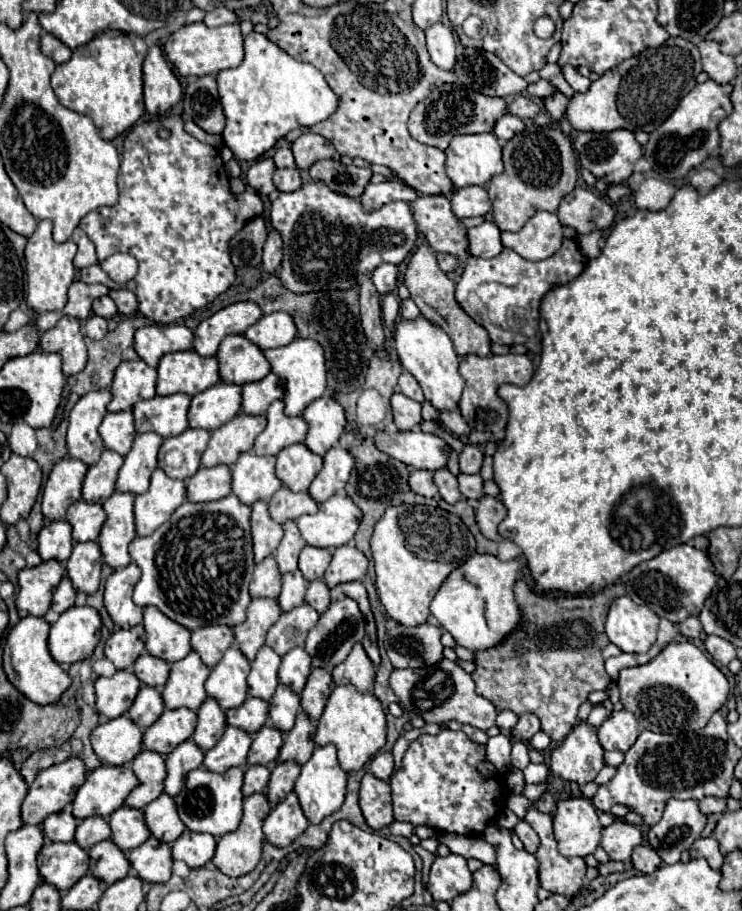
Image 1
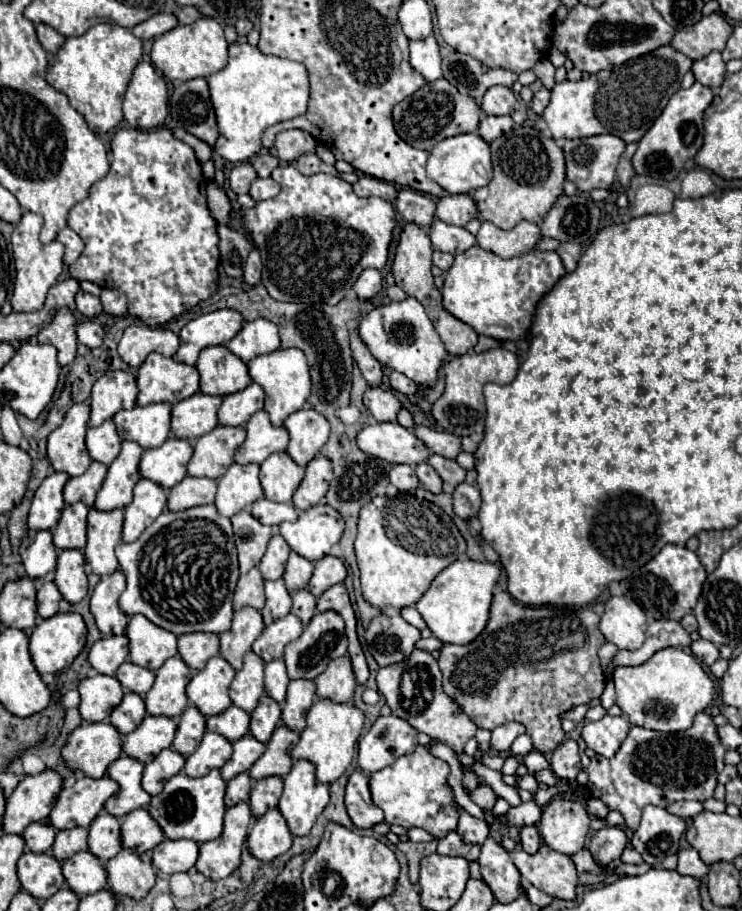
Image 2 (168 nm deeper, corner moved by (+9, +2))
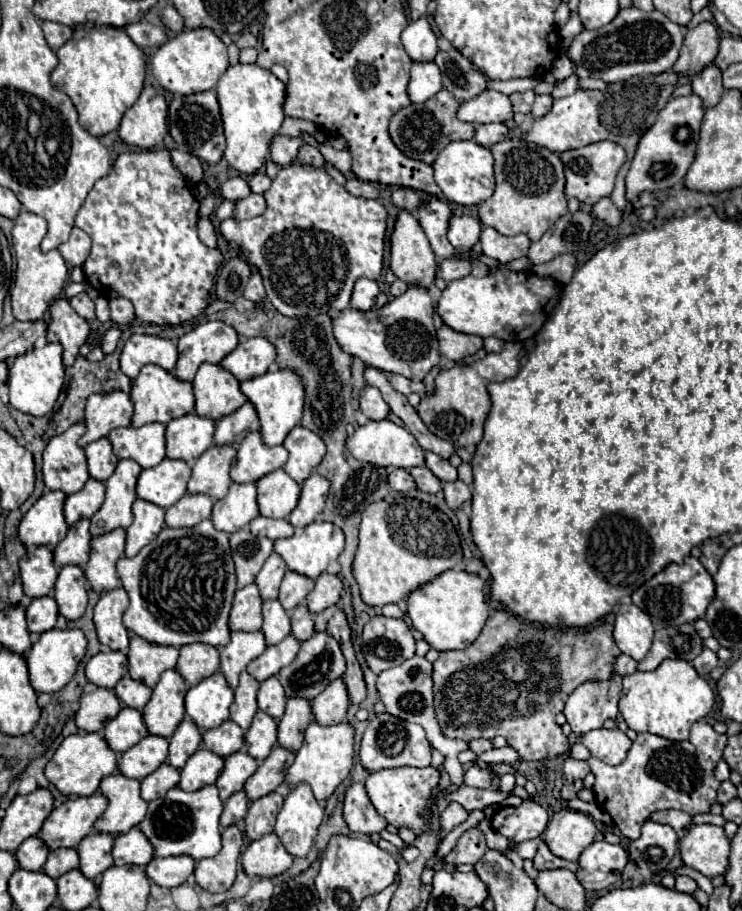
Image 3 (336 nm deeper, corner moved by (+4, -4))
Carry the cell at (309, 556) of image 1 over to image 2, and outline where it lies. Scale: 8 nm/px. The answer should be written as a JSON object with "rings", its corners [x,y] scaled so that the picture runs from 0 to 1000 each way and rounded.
{"rings":[[[392,606],[389,617],[387,617],[387,626],[381,630],[389,652],[398,652],[400,648],[411,645],[422,632],[422,626],[425,626],[425,619],[419,615],[403,610],[400,606]]]}

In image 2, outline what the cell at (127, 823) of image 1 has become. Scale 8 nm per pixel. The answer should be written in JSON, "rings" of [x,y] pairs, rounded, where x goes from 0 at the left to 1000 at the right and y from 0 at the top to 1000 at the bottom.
{"rings":[[[136,891],[120,907],[120,935],[144,946],[166,931],[163,905],[147,891]]]}

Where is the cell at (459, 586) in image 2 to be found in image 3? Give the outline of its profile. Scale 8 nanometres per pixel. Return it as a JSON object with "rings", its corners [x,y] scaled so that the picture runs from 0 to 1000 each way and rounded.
{"rings":[[[601,626],[598,630],[588,632],[582,639],[550,652],[547,663],[555,687],[571,698],[571,703],[582,711],[593,716],[631,711],[644,700],[658,678],[652,641],[655,639],[642,630],[631,630],[625,626]]]}

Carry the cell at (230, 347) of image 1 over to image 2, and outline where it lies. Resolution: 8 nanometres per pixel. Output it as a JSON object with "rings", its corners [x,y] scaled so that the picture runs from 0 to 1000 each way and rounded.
{"rings":[[[295,378],[295,380],[279,380],[271,389],[268,389],[268,395],[265,395],[265,406],[271,411],[271,430],[279,430],[279,432],[295,432],[295,435],[303,435],[303,432],[314,432],[314,430],[322,430],[327,426],[333,426],[338,422],[338,413],[333,408],[333,400],[327,395],[322,395],[322,391],[317,391],[314,386],[306,386],[306,380]]]}

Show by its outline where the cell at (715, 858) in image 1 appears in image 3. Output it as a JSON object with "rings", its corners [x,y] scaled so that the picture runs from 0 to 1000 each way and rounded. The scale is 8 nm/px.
{"rings":[[[911,962],[911,973],[908,973],[914,979],[922,979],[922,981],[933,981],[941,973],[933,964],[927,962]]]}

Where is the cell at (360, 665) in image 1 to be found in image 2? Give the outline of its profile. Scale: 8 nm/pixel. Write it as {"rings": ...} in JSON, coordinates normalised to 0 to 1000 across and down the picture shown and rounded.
{"rings":[[[457,720],[457,724],[446,724],[435,740],[425,744],[427,764],[446,766],[451,771],[470,771],[478,762],[478,740],[473,738],[470,720]]]}

